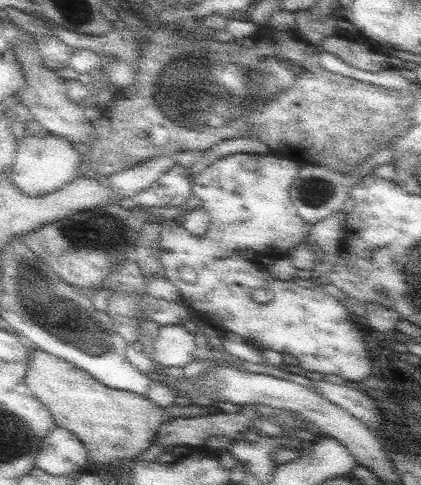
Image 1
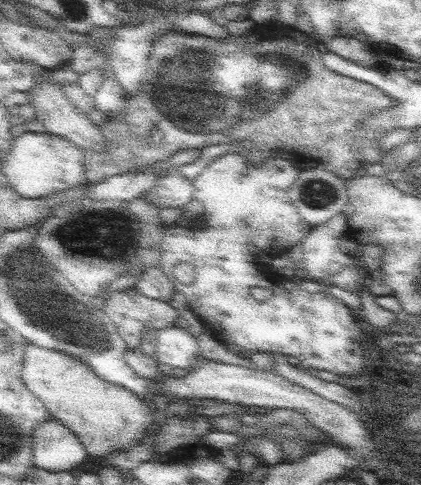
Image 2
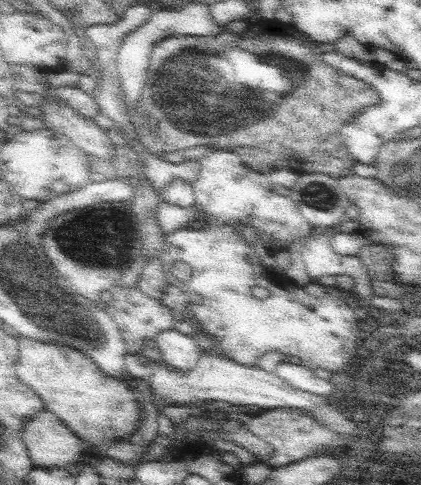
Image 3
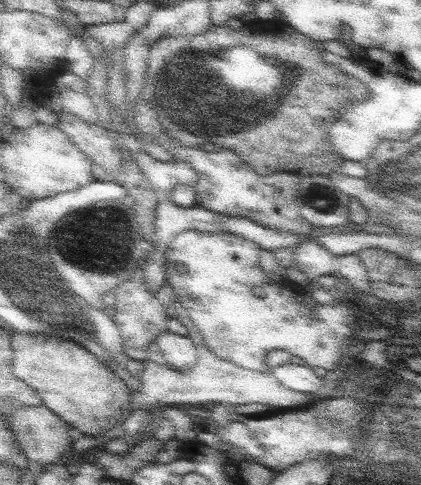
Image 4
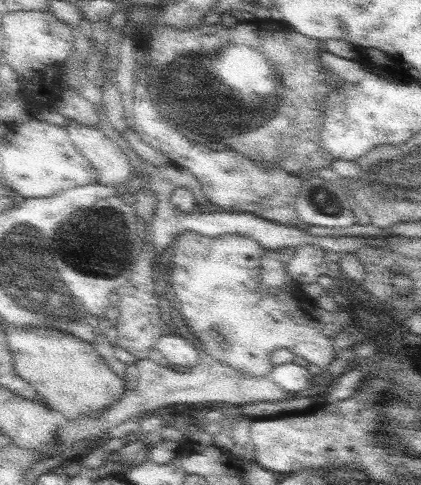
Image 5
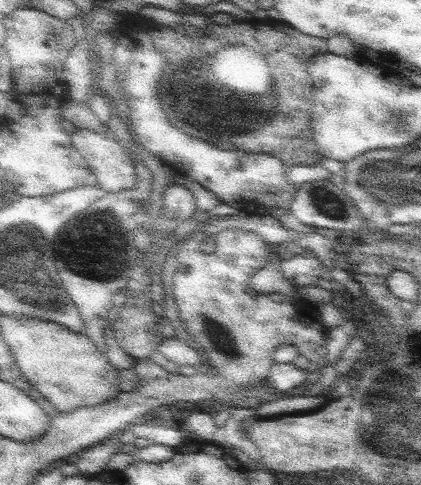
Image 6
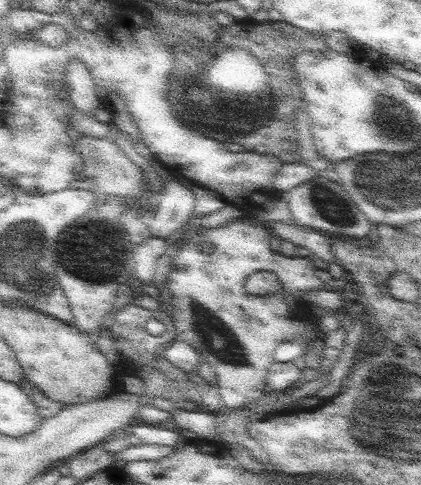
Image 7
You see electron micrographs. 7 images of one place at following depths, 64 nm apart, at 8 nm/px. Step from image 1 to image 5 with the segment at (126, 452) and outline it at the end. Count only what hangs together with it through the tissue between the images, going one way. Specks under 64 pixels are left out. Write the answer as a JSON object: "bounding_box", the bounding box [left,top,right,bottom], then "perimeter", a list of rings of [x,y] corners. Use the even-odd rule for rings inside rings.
{"bounding_box":[1,320,125,420],"perimeter":[[[1,320],[1,324],[9,350],[13,352],[17,376],[29,382],[53,412],[61,412],[67,420],[75,420],[81,414],[101,412],[121,400],[125,392],[123,378],[111,370],[91,342],[53,326],[13,326],[5,320]]]}

